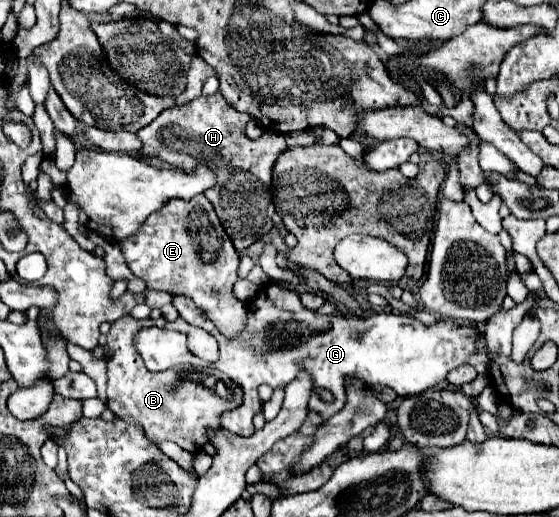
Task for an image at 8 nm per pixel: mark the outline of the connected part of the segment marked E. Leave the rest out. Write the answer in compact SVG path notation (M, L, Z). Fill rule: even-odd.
M205 196L165 202L161 210L147 218L139 234L129 238L127 244L123 240L121 252L131 272L145 280L147 288L189 296L227 338L237 338L245 330L247 308L235 302L235 298L227 298L227 290L231 290L237 280L239 254ZM219 290L223 290L223 294L219 294Z

